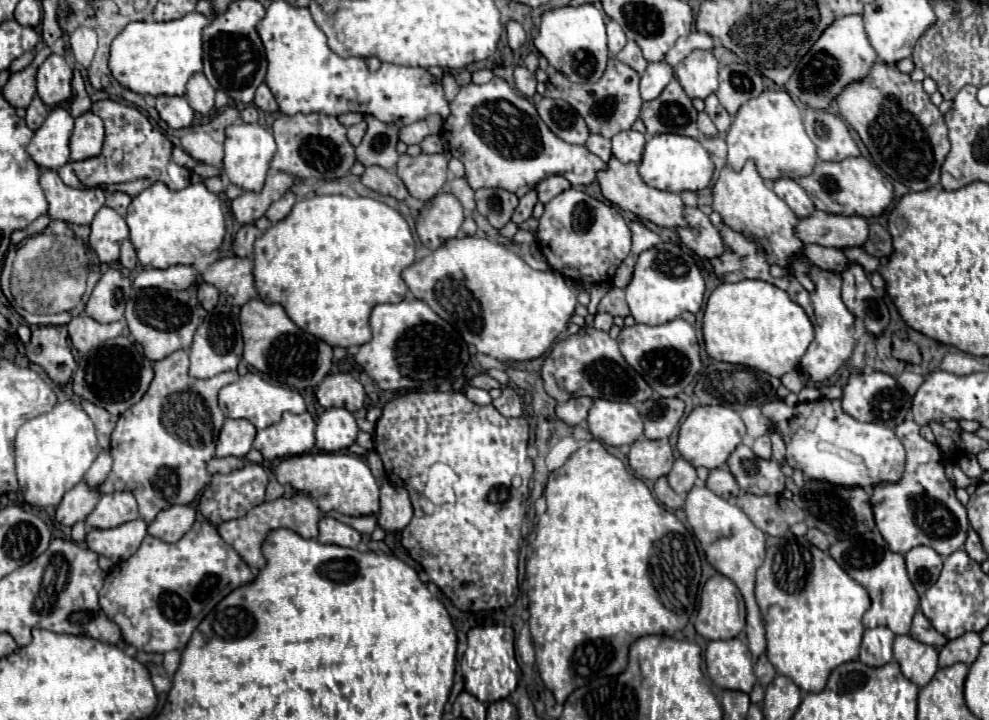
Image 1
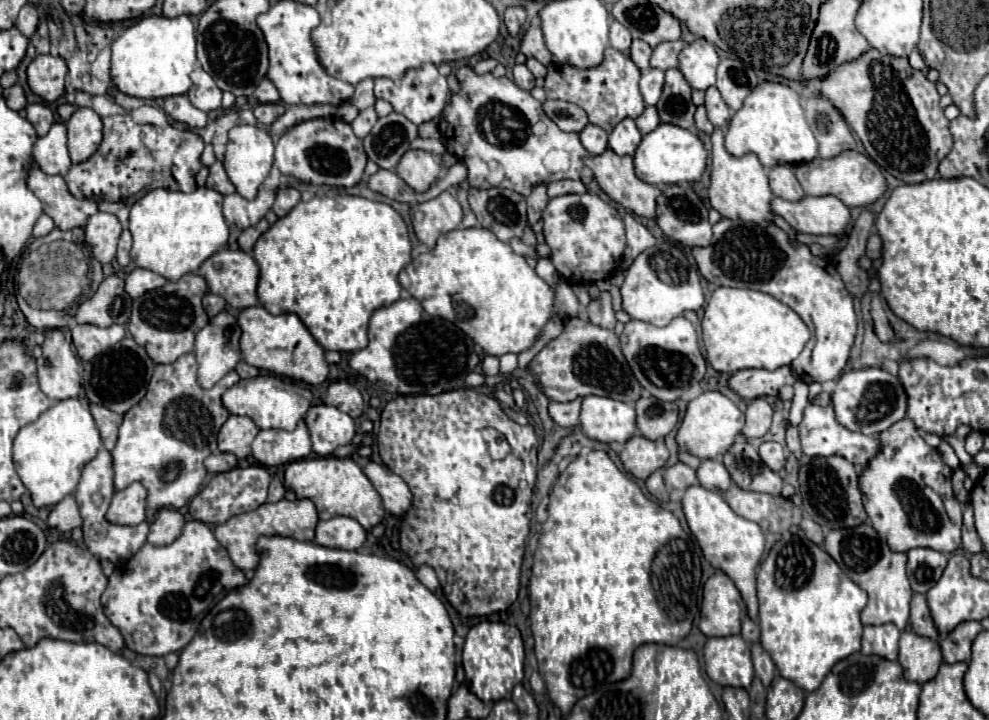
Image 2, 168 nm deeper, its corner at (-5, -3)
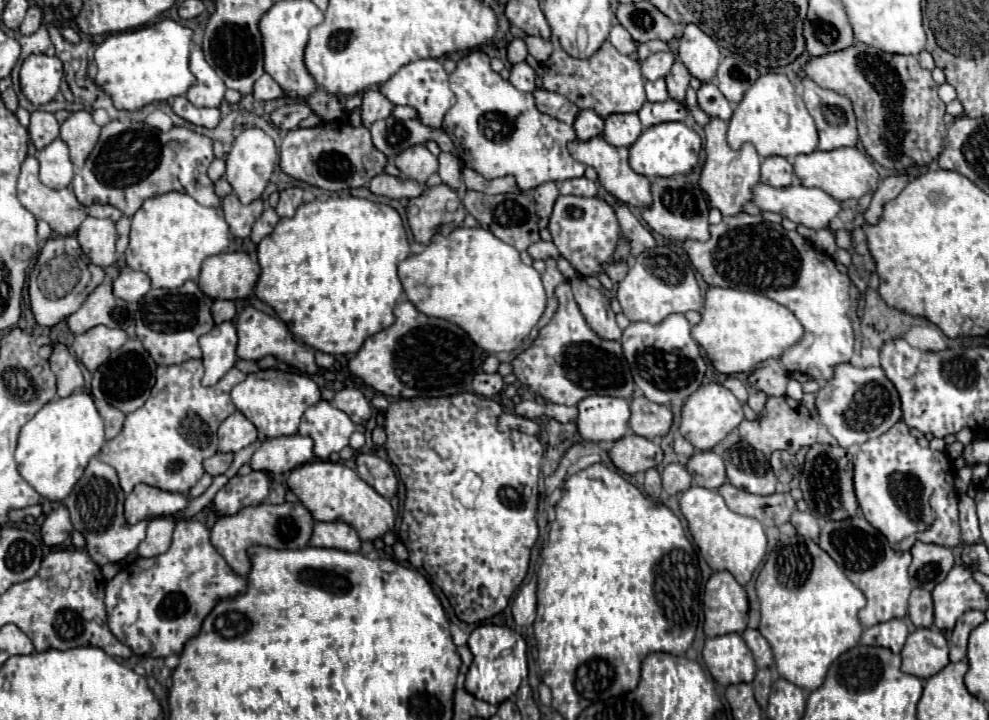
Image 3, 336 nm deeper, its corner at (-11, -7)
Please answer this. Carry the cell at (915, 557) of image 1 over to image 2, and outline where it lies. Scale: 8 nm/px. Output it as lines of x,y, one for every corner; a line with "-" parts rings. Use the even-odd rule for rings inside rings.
913,548
907,552
907,576
913,592
925,594
943,574
947,566
947,556
931,548

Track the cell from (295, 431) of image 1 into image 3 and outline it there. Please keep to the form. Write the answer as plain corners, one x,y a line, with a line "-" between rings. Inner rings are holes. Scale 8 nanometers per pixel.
275,436
263,438
261,446
251,458
253,470
263,470
269,474
289,472
313,458
313,440
309,436

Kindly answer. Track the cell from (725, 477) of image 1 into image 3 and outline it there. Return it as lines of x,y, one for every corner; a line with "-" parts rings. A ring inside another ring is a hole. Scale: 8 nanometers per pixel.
713,450
693,454
687,462
687,470
693,476
695,484
703,486
703,488
717,490
727,482
723,458

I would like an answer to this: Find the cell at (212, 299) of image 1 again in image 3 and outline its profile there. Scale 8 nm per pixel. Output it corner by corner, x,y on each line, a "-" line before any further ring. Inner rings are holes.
215,300
211,306
211,314
215,324
221,324
225,320
233,320
235,318
235,304
231,300

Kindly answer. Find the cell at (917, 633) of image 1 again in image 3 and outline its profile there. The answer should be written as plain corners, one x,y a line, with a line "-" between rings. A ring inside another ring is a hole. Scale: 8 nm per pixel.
913,590
909,596
909,618
917,628
931,628
935,620
933,600
927,590

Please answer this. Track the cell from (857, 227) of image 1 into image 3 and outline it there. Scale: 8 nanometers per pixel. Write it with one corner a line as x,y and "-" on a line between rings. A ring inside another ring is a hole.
759,184
759,186
755,186
753,194
755,194
753,202
761,210
777,212
783,218
789,218
791,222
803,224
811,230
827,228
837,218
837,214
841,212
841,204
835,198
831,198
827,192
823,192
819,188
805,188
803,184
793,184
789,188
773,188
773,186
767,186
767,184

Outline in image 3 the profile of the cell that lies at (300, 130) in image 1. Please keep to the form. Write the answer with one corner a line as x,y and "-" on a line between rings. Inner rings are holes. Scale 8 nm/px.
345,120
289,130
279,150
279,166
287,176
331,192
369,186
371,178
383,172
385,162
387,158
383,158
383,152
375,150
369,130
365,126
355,128

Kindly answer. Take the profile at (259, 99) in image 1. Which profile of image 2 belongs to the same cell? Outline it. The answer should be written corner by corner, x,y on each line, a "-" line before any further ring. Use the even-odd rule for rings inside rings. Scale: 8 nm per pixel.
263,78
263,80
257,84
255,98
257,98
259,102
277,102
277,100
279,100
279,92
277,92
277,88
273,86
273,82
271,82
269,78

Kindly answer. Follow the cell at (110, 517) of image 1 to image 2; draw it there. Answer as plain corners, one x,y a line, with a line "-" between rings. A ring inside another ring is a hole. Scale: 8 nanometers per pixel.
133,482
125,490
115,492
111,506
107,510
107,520
113,524
141,524
145,520
145,508
147,508
147,490

